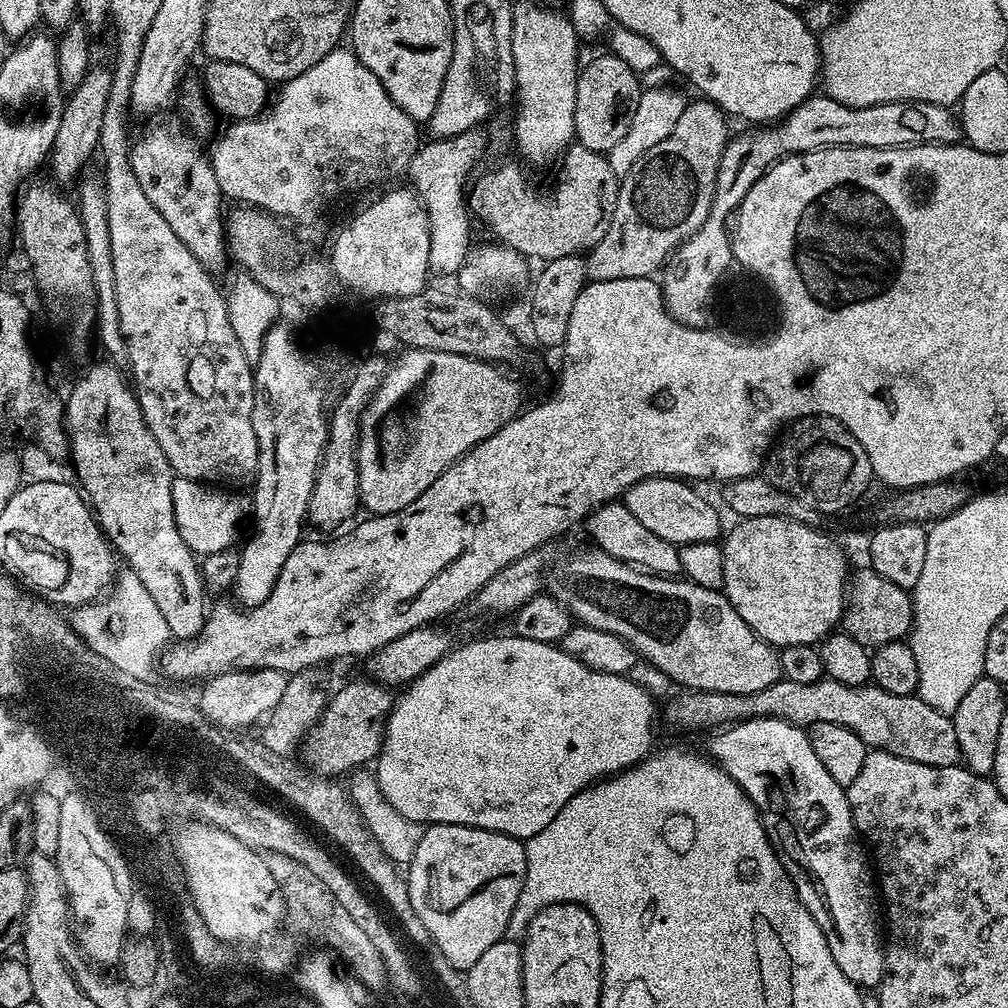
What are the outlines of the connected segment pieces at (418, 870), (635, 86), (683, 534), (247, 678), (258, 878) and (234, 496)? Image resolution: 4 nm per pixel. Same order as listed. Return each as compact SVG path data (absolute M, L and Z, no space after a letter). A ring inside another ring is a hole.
M433 824L425 827L422 842L418 844L418 850L414 850L414 858L411 864L406 868L406 879L410 894L410 904L413 910L420 918L422 923L429 931L430 938L442 950L442 954L449 959L454 968L466 970L470 966L474 966L474 962L478 962L478 957L484 953L487 948L494 946L494 942L505 939L508 931L508 923L510 922L510 914L514 911L514 902L518 902L518 894L522 894L522 882L526 878L526 850L524 844L519 840L515 840L512 836L507 836L501 832L491 832L490 830L482 830L481 828L471 828L470 826L462 826L461 824Z
M613 54L605 55L594 57L585 68L583 65L579 69L574 102L576 140L582 146L601 154L609 153L630 128L642 91L642 80L638 73L622 58Z
M651 476L630 486L622 497L622 503L634 518L638 518L638 522L642 522L642 526L646 526L646 530L658 534L658 538L666 538L666 542L671 544L679 546L716 540L721 535L721 509L716 509L702 493L692 488L695 487L691 483L674 476Z
M253 668L251 670L233 670L221 676L211 677L208 684L198 695L198 703L205 718L223 730L248 730L255 720L263 721L278 706L285 693L289 673Z
M211 822L186 824L180 832L180 845L174 851L174 856L179 861L179 871L184 875L191 904L200 916L200 922L209 927L214 938L226 942L269 939L275 933L272 931L283 925L285 912L284 899L278 890L278 882L274 882L274 874L270 874L267 859L255 848L243 845L227 830L217 828Z
M173 477L172 504L176 528L189 550L199 557L227 552L235 544L242 520L251 513L251 497L236 492L222 492L219 487L199 480Z

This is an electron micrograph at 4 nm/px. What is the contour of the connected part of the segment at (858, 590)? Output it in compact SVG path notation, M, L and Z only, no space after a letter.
M864 566L861 572L853 571L850 583L846 588L846 607L842 612L842 630L854 638L863 648L875 650L895 640L904 640L912 630L912 597L909 589L902 586L894 586L894 582L888 581L877 574L870 566Z

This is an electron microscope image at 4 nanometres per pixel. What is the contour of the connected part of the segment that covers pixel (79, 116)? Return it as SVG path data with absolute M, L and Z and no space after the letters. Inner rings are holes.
M89 63L80 85L65 99L58 134L54 138L50 153L53 176L51 179L57 185L65 186L64 184L70 183L72 179L75 181L84 172L82 171L84 163L87 162L92 152L94 154L97 151L102 130L102 110L106 110L106 98L110 98L111 81L112 69L107 63Z

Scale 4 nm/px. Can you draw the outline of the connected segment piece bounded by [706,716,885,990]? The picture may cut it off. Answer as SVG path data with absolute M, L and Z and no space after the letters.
M755 716L753 720L729 724L713 736L716 737L709 742L707 755L726 774L730 774L730 778L742 786L750 802L754 802L768 841L774 846L796 893L800 895L800 901L806 910L810 910L822 934L826 934L826 942L830 946L830 954L834 954L834 962L838 962L838 970L842 970L842 974L846 974L846 978L850 978L857 988L875 989L884 976L885 945L882 939L882 916L878 911L878 884L869 857L858 839L856 825L852 822L845 785L830 778L826 766L822 766L818 754L814 754L814 746L810 746L807 731L799 724L769 716Z

